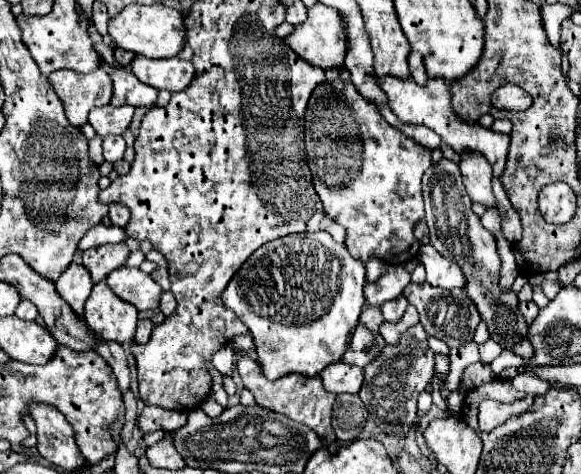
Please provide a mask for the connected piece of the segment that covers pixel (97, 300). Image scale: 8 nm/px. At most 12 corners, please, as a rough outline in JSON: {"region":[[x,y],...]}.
{"region":[[105,280],[93,286],[83,316],[103,340],[133,340],[137,308]]}

